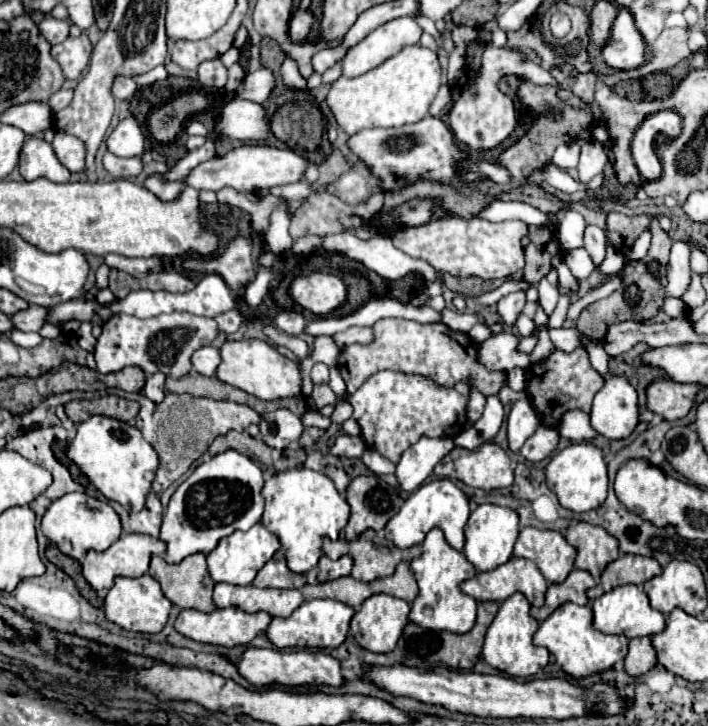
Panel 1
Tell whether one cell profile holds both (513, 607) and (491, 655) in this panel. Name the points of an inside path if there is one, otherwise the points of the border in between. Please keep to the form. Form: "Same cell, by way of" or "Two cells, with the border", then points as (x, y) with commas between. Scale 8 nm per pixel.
Same cell, by way of (494, 638)

